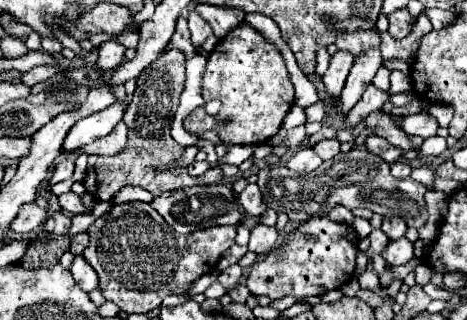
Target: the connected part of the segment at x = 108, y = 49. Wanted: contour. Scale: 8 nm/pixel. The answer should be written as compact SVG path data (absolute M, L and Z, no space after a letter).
M109 39L109 41L103 41L99 45L99 59L97 59L97 67L101 71L109 71L109 69L115 69L117 65L121 65L125 61L125 45L121 45L119 41L115 39Z

